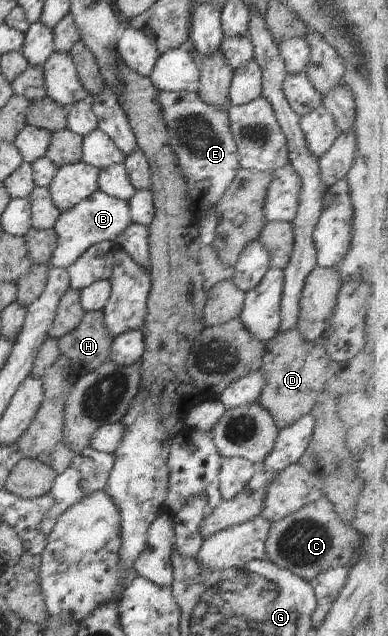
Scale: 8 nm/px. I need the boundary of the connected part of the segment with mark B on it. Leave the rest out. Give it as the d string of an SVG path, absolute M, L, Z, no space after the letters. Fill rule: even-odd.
M98 189L90 198L82 200L78 206L61 212L56 224L53 226L57 234L57 246L50 258L49 267L67 269L83 252L86 252L92 245L104 241L115 243L123 230L132 223L130 218L130 207L128 202L108 196Z

